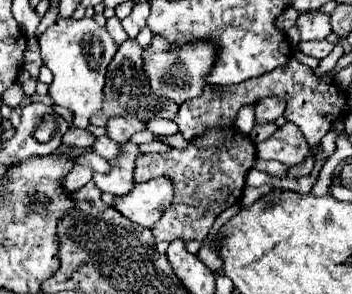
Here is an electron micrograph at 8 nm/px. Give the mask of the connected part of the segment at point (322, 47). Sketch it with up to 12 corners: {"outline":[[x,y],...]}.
{"outline":[[327,40],[299,42],[299,50],[313,58],[325,58],[333,44]]}

